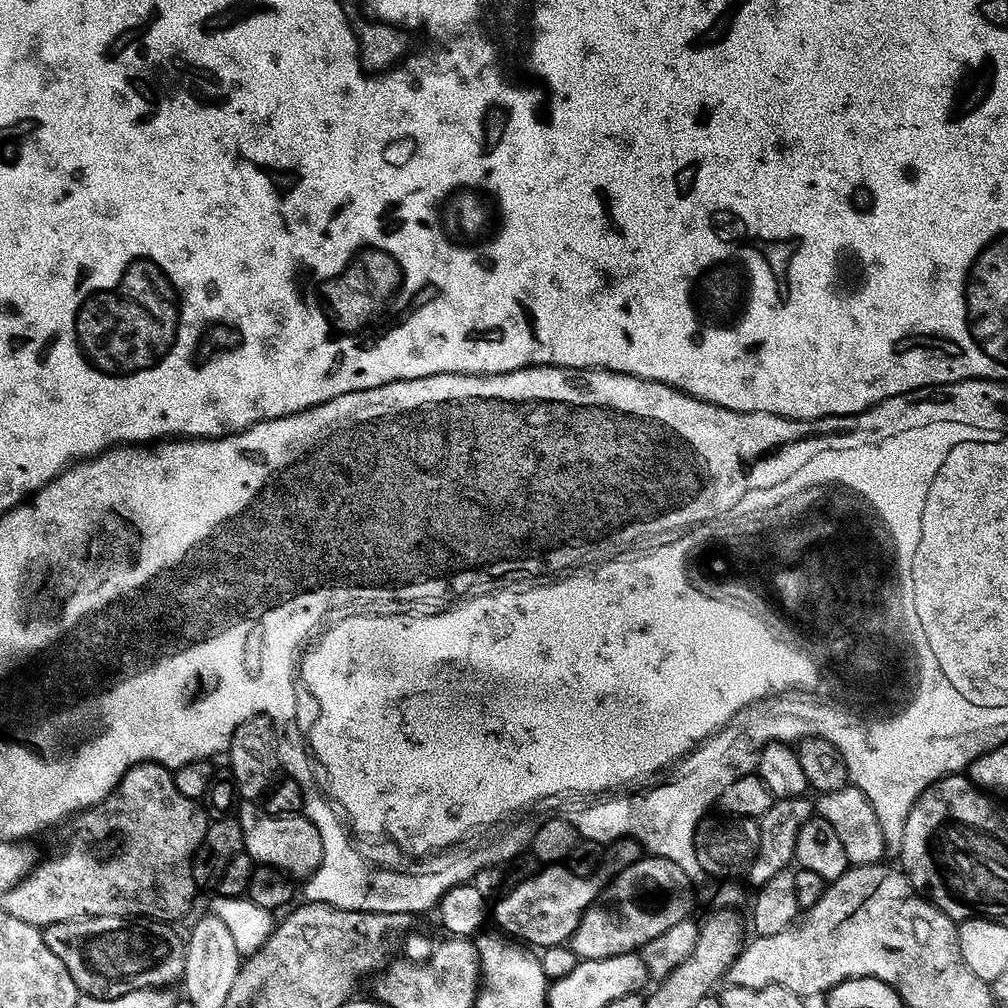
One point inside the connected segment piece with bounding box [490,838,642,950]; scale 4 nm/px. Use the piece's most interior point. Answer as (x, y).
(544, 909)

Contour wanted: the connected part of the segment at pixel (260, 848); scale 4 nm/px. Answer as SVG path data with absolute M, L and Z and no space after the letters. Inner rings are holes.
M241 801L236 817L243 834L244 851L257 863L268 864L294 878L307 878L326 854L318 828L303 814L274 816L255 801Z

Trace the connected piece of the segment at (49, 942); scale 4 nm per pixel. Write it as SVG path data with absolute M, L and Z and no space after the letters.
M79 916L62 922L54 922L43 928L46 946L66 964L79 991L86 997L109 1002L119 995L130 994L142 988L163 988L177 983L184 975L186 966L186 940L175 932L171 923L151 918L126 916Z

